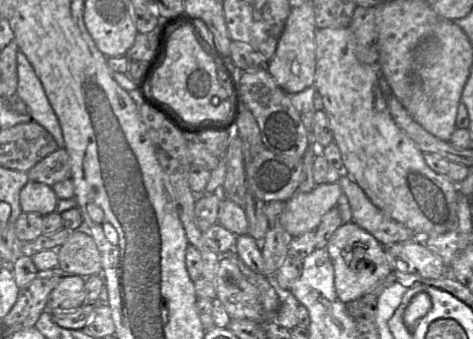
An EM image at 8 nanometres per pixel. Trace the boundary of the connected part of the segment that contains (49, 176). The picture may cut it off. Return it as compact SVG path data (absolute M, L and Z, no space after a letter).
M58 148L50 153L28 172L31 181L42 182L49 186L55 183L71 179L71 161L65 148Z

